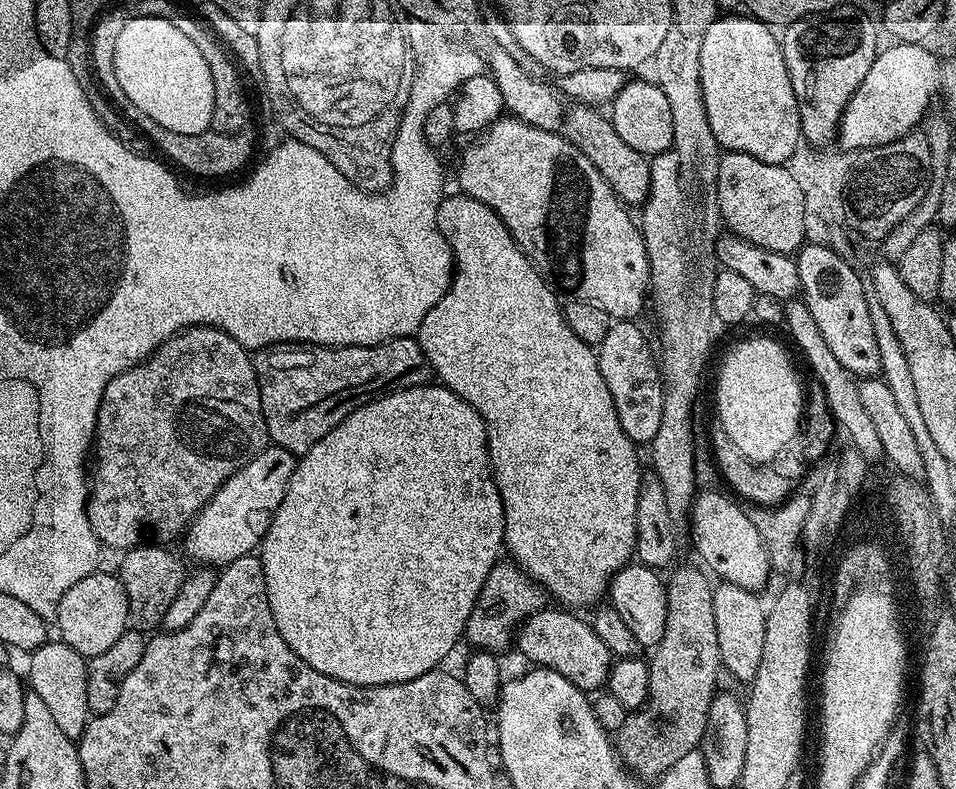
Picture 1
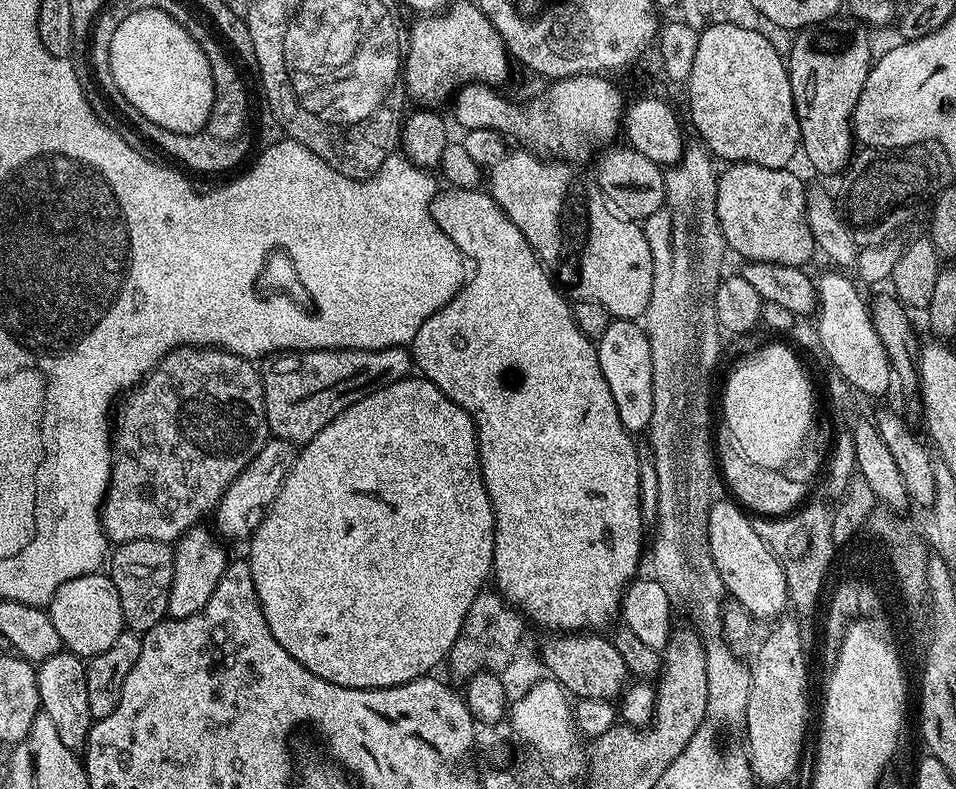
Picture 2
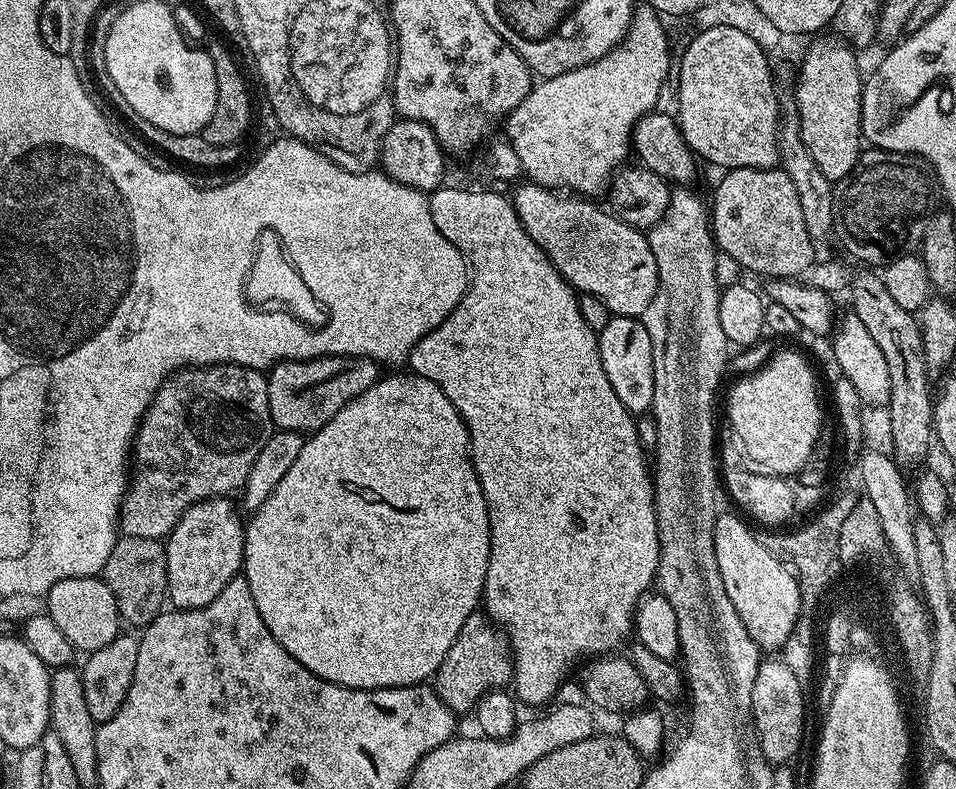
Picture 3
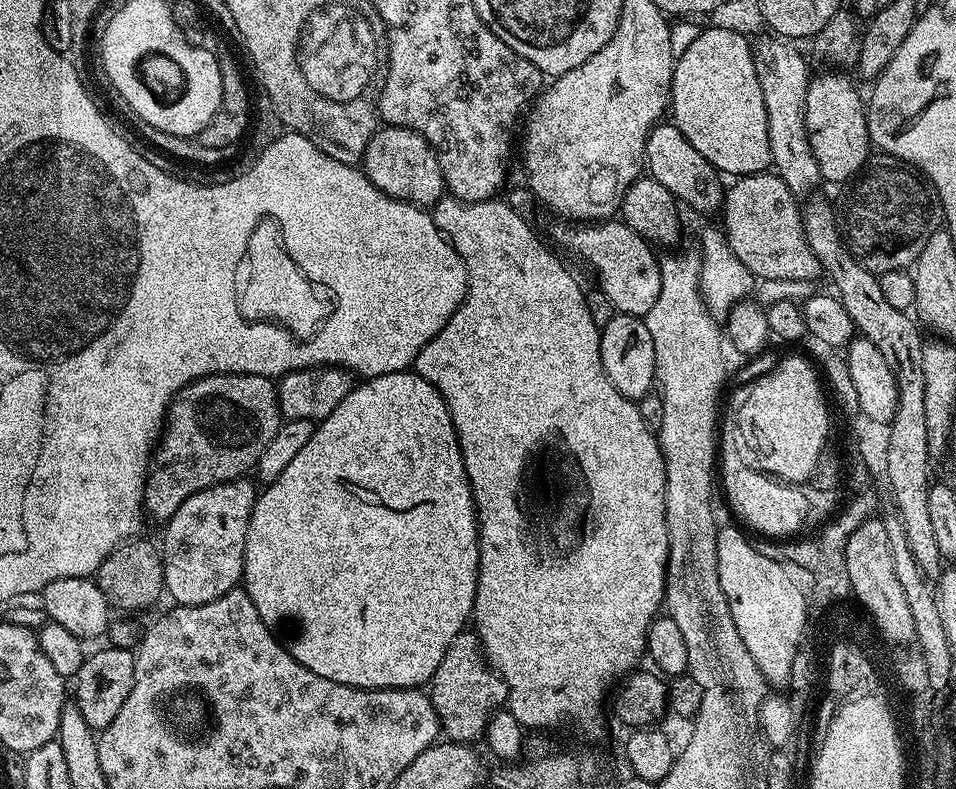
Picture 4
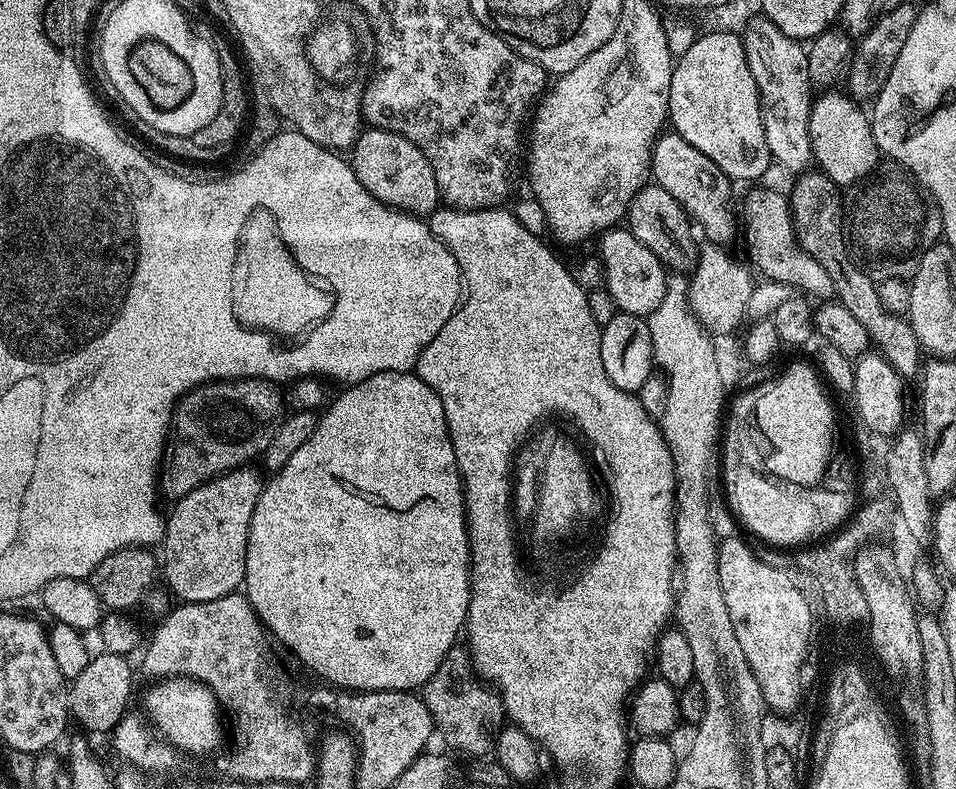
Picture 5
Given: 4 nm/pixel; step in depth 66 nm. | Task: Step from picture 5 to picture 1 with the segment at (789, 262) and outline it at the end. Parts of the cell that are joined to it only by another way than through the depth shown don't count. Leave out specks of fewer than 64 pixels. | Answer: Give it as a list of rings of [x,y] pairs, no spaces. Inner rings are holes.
[[[725,151],[718,162],[718,206],[727,231],[762,250],[792,256],[806,243],[802,189],[783,164],[762,162],[750,154]]]

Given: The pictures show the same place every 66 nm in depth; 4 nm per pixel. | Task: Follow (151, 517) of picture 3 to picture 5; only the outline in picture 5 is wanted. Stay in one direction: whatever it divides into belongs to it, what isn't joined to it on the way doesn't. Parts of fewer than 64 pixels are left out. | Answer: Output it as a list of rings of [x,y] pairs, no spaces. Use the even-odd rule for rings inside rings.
[[[225,380],[211,384],[201,384],[187,395],[181,396],[174,413],[174,423],[170,429],[170,447],[162,464],[162,492],[171,498],[190,494],[199,484],[205,484],[214,476],[229,472],[232,468],[243,468],[253,463],[252,459],[263,457],[274,430],[284,420],[284,396],[271,380]]]

